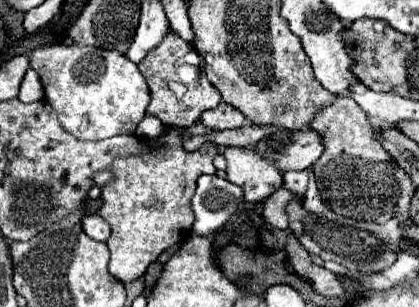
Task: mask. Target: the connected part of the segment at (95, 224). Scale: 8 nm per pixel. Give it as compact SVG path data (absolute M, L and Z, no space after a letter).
M84 215L82 217L82 229L88 237L96 239L96 241L106 241L110 237L110 225L98 215Z

